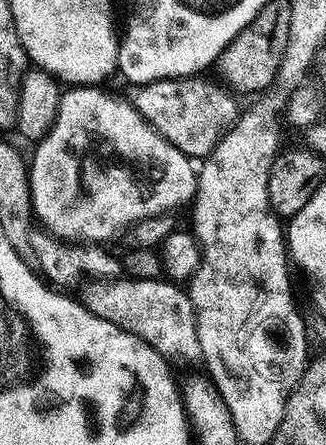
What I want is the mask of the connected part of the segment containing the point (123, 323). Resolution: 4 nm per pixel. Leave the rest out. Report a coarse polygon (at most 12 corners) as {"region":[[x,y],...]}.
{"region":[[166,278],[95,283],[85,305],[174,361],[195,306]]}

